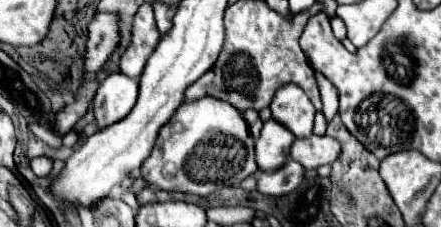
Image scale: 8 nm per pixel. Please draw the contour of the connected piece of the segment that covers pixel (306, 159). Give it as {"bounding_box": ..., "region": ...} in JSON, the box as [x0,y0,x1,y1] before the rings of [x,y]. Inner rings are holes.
{"bounding_box":[290,135,338,169],"region":[[[310,135],[304,139],[296,139],[290,147],[290,159],[298,161],[304,169],[316,169],[320,165],[328,165],[338,157],[338,141],[332,137]]]}

